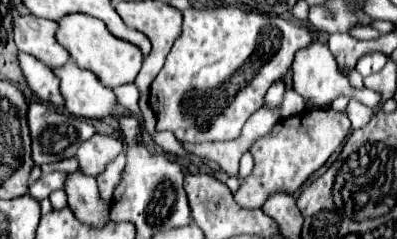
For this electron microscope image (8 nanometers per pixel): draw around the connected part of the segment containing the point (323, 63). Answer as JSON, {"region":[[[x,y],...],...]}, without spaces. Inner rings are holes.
{"region":[[[313,41],[311,47],[305,47],[303,51],[297,51],[293,65],[293,89],[305,97],[305,103],[315,103],[317,107],[327,107],[331,101],[335,101],[335,97],[339,95],[347,95],[347,97],[365,97],[365,105],[367,107],[377,107],[381,103],[381,95],[377,91],[371,89],[355,89],[347,77],[341,75],[339,65],[333,57],[333,53],[329,51],[329,47],[325,43]]]}

